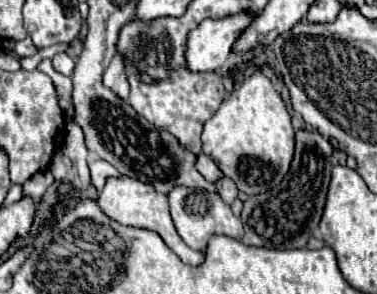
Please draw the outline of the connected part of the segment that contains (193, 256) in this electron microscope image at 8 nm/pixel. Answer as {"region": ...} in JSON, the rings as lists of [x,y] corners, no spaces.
{"region":[[[122,177],[122,179],[108,179],[106,187],[100,191],[98,197],[98,207],[114,221],[118,221],[120,225],[130,225],[130,227],[142,227],[142,229],[150,229],[154,233],[158,233],[164,243],[188,265],[202,265],[204,263],[204,253],[202,251],[194,251],[190,249],[178,235],[170,211],[168,211],[168,197],[160,195],[154,191],[152,185],[146,185],[142,181],[134,181],[130,177]]]}

